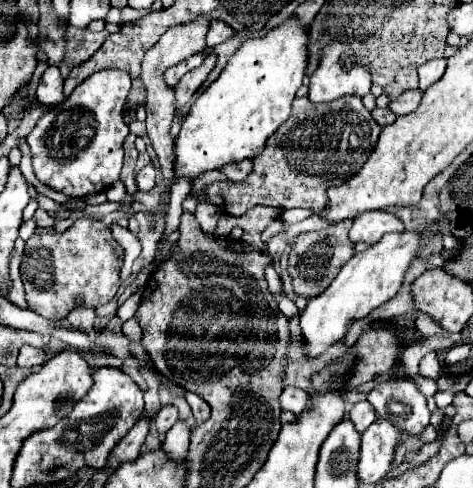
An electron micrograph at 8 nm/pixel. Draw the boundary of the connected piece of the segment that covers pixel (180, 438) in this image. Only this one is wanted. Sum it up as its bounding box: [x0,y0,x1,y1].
[162,422,190,460]

